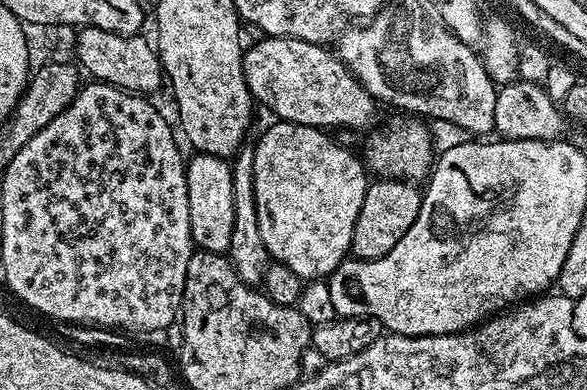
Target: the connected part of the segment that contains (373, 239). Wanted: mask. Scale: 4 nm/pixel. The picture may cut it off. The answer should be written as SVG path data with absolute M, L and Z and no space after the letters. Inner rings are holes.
M376 178L368 182L365 201L361 201L361 213L357 213L357 225L353 225L353 241L350 254L357 259L380 259L409 233L409 225L417 221L417 213L423 204L423 191L414 182L401 179Z

